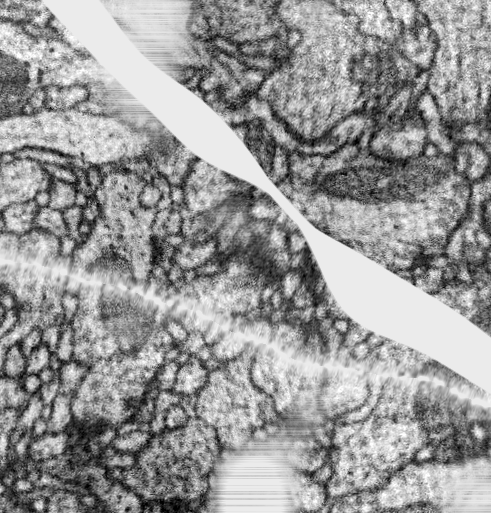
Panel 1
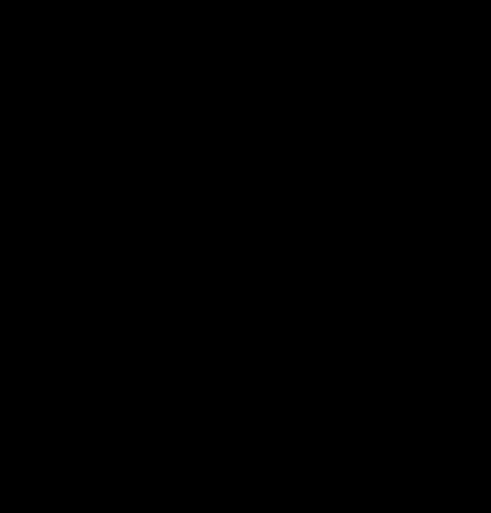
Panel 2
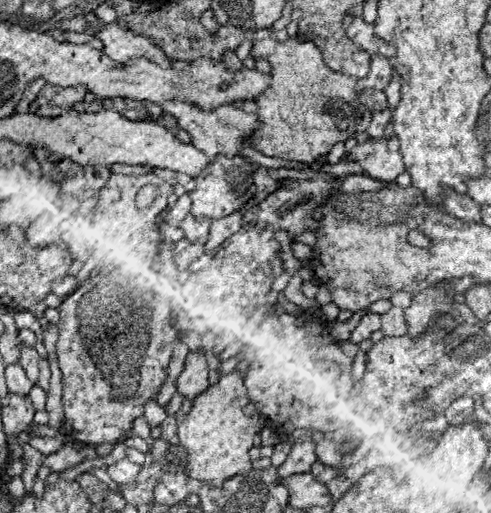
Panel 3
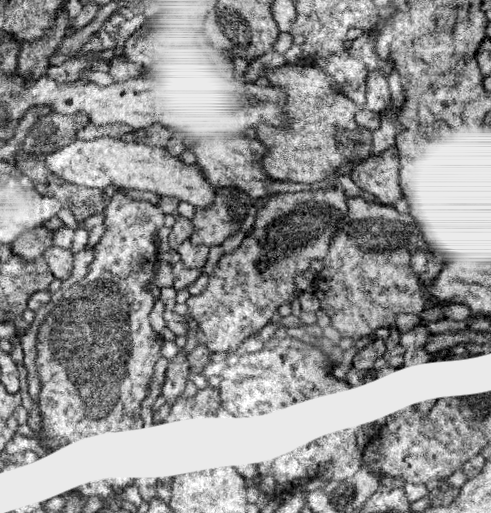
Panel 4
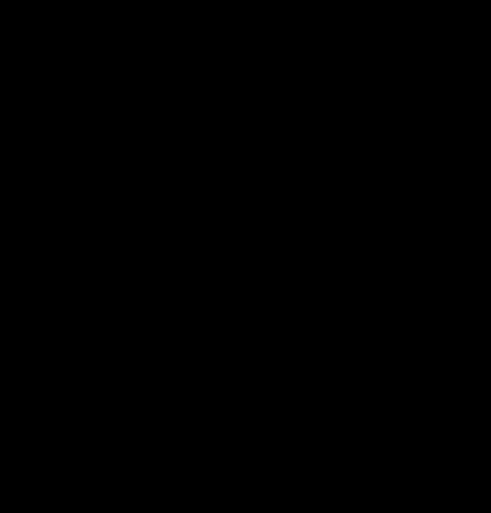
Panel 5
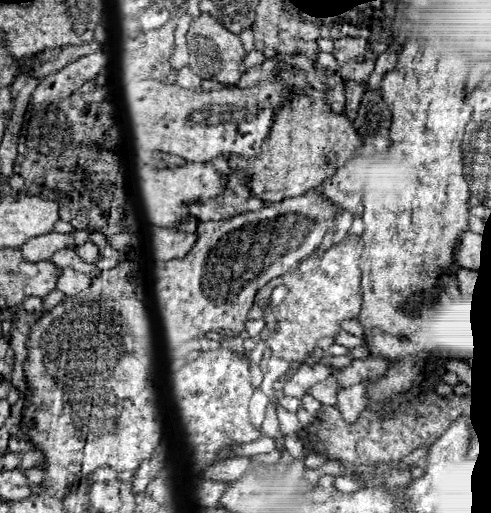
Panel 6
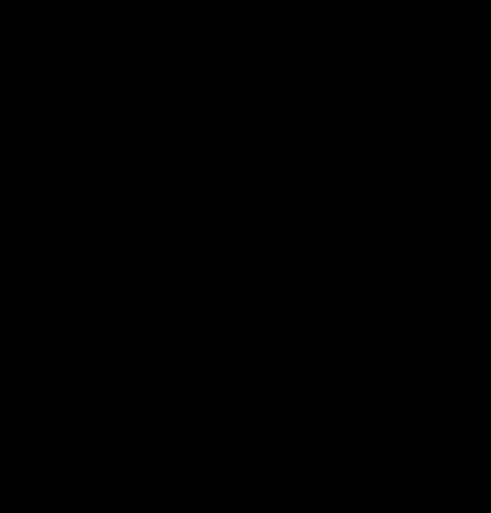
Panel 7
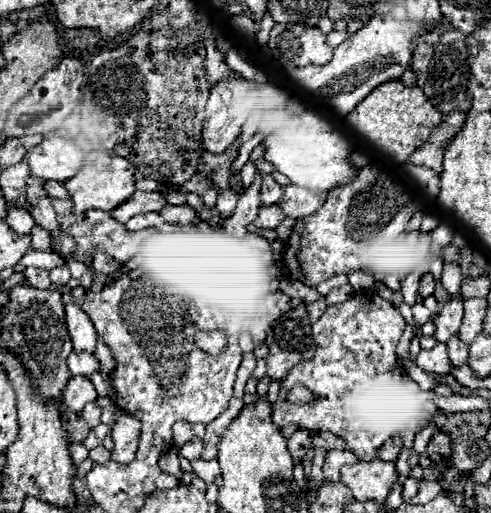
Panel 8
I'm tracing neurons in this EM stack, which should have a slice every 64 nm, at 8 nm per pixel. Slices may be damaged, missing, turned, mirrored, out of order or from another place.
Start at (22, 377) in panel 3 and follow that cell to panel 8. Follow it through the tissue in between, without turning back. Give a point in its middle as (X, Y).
(79, 391)

